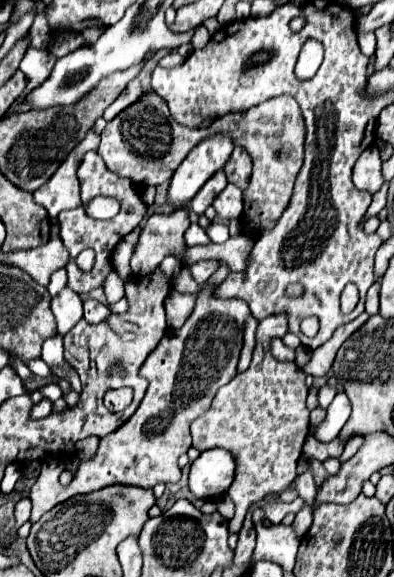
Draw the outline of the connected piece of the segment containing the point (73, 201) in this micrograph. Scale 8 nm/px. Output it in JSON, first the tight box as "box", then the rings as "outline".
{"box":[33,128,99,220],"outline":[[[91,128],[87,136],[69,152],[65,162],[57,168],[55,176],[51,176],[51,180],[47,180],[47,184],[43,184],[43,188],[39,188],[33,194],[35,202],[47,210],[51,220],[55,220],[59,212],[79,206],[77,166],[83,154],[89,150],[97,150],[97,146],[99,146],[99,134],[95,134],[95,130]]]}

